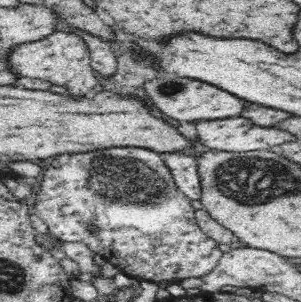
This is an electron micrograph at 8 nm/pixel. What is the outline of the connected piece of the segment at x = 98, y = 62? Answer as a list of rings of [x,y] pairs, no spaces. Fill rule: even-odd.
[[[56,16],[54,22],[55,32],[67,33],[79,37],[85,44],[90,53],[92,68],[100,75],[111,75],[116,69],[115,53],[111,50],[110,43],[101,36],[67,24],[61,17]]]

